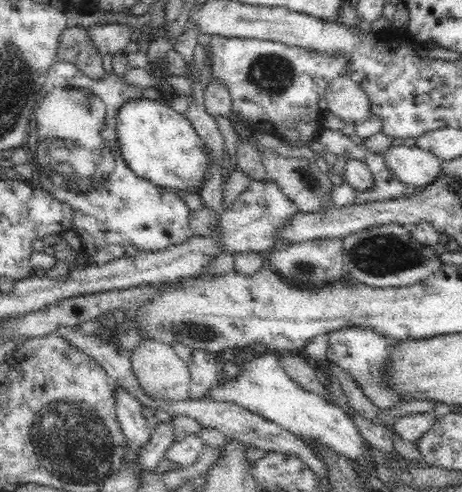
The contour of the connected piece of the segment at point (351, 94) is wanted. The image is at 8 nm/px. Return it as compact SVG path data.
M339 75L328 82L324 95L327 110L346 123L361 122L369 117L369 97L350 75Z

